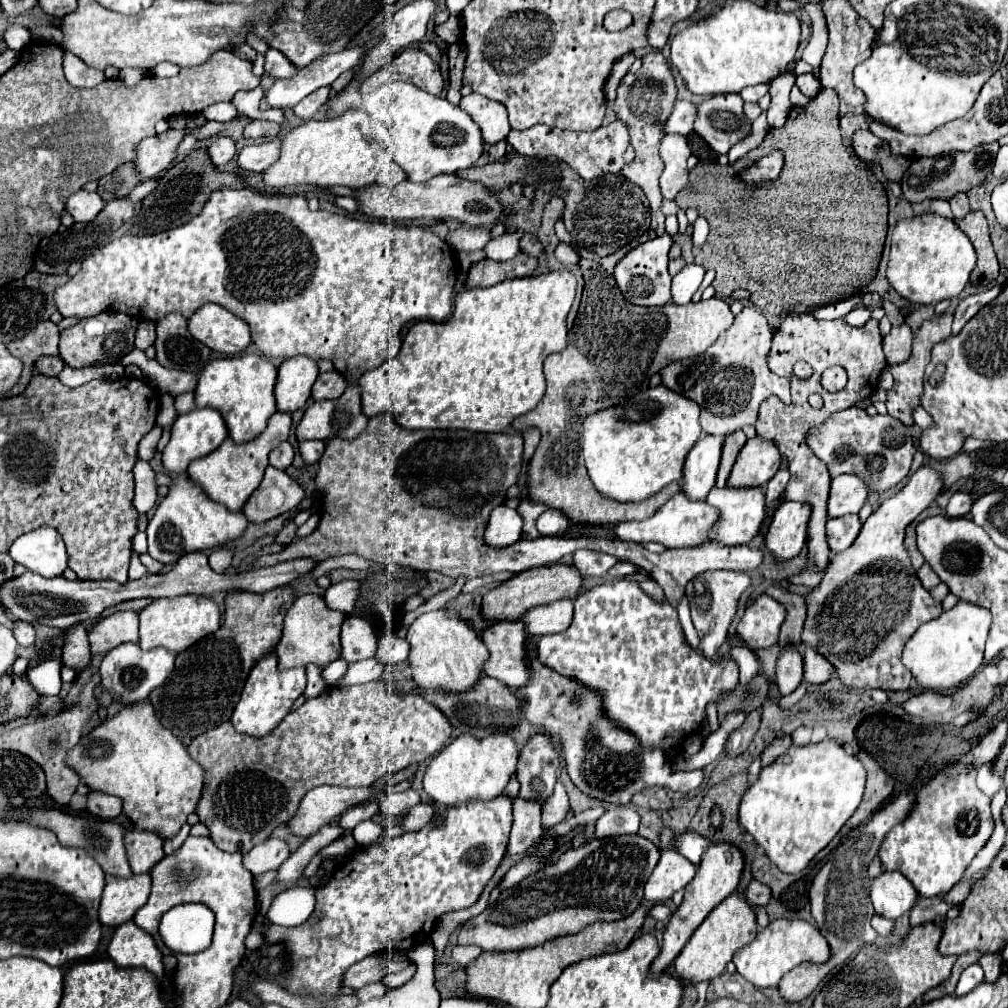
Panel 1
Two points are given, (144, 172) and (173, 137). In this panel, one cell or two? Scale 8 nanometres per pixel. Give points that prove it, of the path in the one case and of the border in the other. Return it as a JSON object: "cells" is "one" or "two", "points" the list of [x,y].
{"cells":"one","points":[[153,169]]}

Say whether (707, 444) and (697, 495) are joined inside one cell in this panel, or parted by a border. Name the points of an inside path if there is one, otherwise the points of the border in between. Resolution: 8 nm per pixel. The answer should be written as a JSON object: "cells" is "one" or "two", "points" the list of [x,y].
{"cells":"one","points":[[702,487]]}

